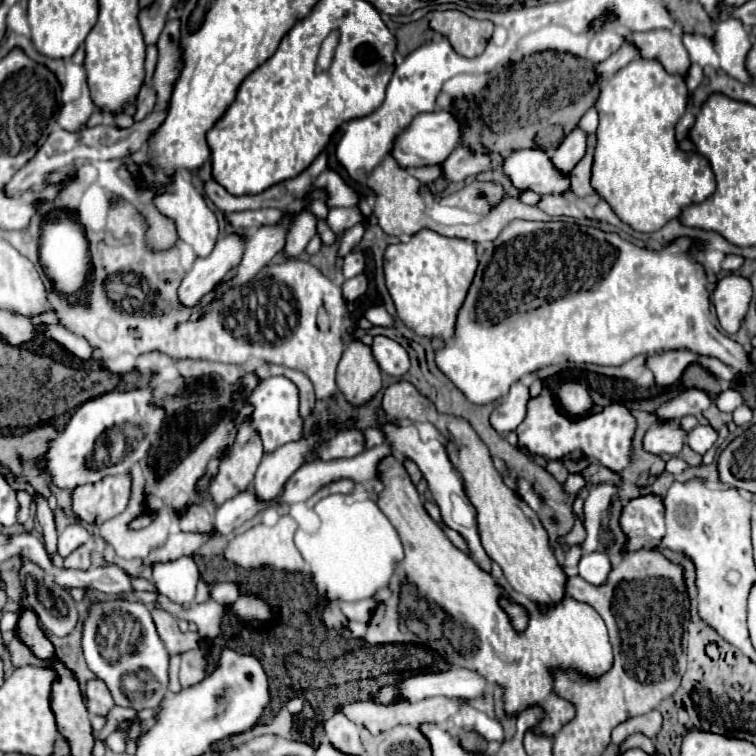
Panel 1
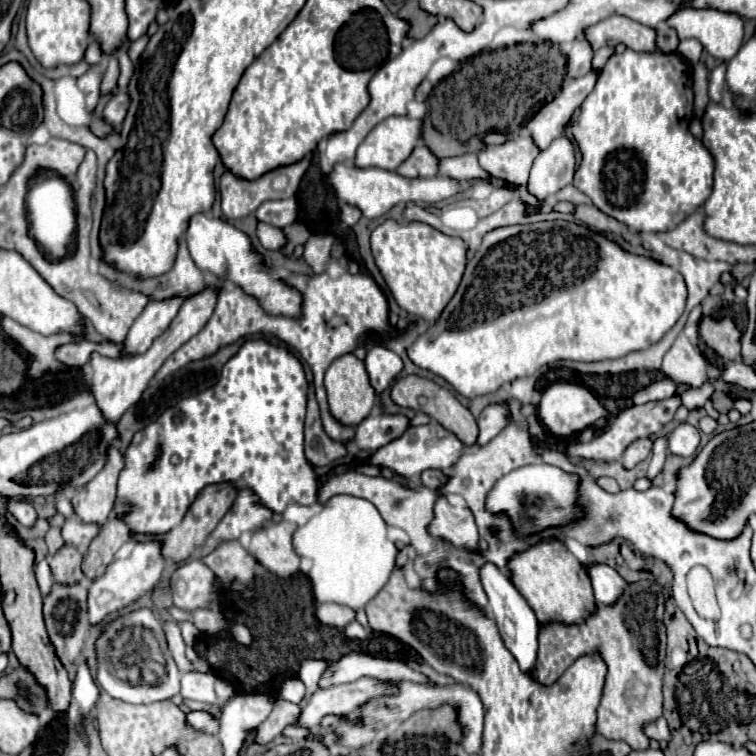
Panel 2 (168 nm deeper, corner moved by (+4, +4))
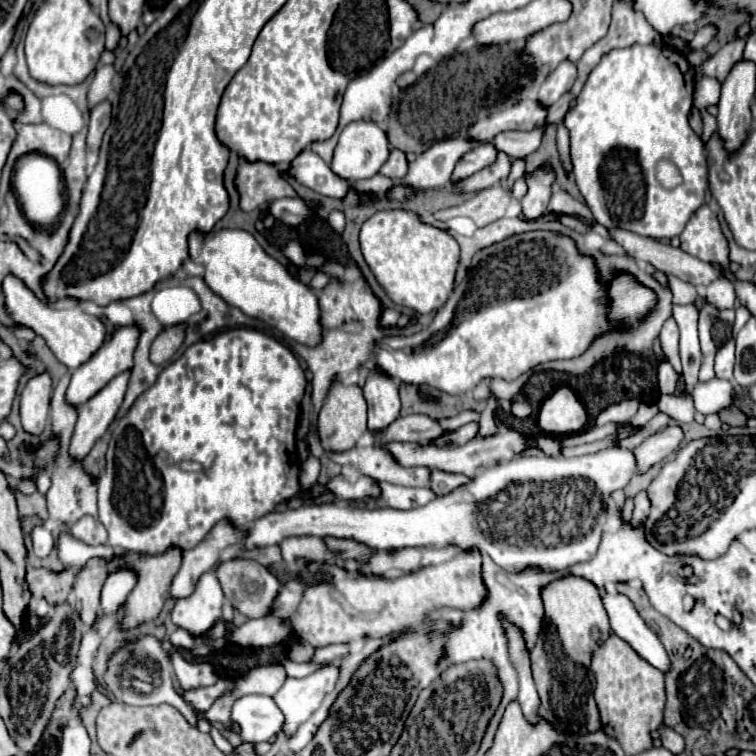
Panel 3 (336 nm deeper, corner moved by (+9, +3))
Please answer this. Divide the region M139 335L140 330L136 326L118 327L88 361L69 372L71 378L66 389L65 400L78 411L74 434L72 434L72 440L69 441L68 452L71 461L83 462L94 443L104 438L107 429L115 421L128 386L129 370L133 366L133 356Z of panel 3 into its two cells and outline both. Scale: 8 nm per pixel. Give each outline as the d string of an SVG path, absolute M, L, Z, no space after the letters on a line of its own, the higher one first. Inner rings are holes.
M129 325L118 327L113 335L108 336L104 345L92 355L88 361L80 365L74 371L69 372L71 375L68 388L66 389L66 402L77 408L90 398L96 395L102 388L108 385L112 378L118 376L122 372L127 372L133 366L133 356L136 351L137 342L139 340L140 330L136 326Z
M130 371L118 374L105 388L78 407L78 420L74 426L72 440L69 441L71 461L83 462L94 443L104 438L122 405L129 376Z

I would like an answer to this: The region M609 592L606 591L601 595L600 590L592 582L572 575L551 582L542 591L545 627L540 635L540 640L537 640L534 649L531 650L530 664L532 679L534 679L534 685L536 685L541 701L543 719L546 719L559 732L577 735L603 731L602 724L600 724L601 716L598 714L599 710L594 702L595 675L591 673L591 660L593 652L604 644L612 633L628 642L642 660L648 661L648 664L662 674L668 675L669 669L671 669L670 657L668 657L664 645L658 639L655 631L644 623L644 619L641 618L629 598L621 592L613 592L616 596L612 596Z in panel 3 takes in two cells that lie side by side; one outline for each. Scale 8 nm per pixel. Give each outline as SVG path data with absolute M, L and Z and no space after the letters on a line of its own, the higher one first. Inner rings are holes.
M566 576L544 587L545 627L530 653L532 679L541 701L543 719L557 731L592 734L603 731L594 702L595 675L591 673L593 652L613 630L600 590L580 576Z
M609 592L603 594L602 601L613 634L628 642L642 660L648 661L653 668L668 675L671 669L670 657L655 631L644 623L644 619L624 593L613 592L616 596L612 596Z

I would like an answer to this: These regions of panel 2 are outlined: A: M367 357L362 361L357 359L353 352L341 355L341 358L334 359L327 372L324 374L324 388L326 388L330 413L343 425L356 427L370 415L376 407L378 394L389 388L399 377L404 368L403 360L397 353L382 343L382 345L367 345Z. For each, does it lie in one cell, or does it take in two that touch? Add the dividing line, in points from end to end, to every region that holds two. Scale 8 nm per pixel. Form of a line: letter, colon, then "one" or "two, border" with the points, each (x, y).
A: two, border (364, 361), (369, 382), (378, 393)

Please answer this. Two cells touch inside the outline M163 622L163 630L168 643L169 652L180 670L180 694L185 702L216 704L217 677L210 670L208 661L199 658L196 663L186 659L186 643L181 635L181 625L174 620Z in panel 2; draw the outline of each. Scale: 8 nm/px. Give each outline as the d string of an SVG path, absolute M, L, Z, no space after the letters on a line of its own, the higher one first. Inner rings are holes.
M172 619L162 622L169 652L171 652L171 656L180 672L192 670L210 672L210 665L206 659L199 658L196 663L191 663L186 659L186 643L181 635L181 625L177 624L177 622L174 622Z
M186 671L180 674L180 694L185 702L216 704L217 677L211 671Z

